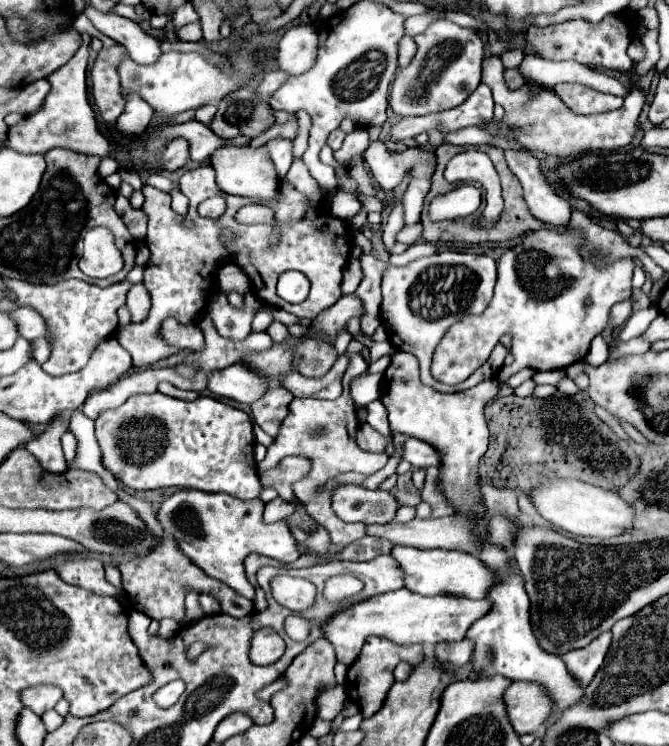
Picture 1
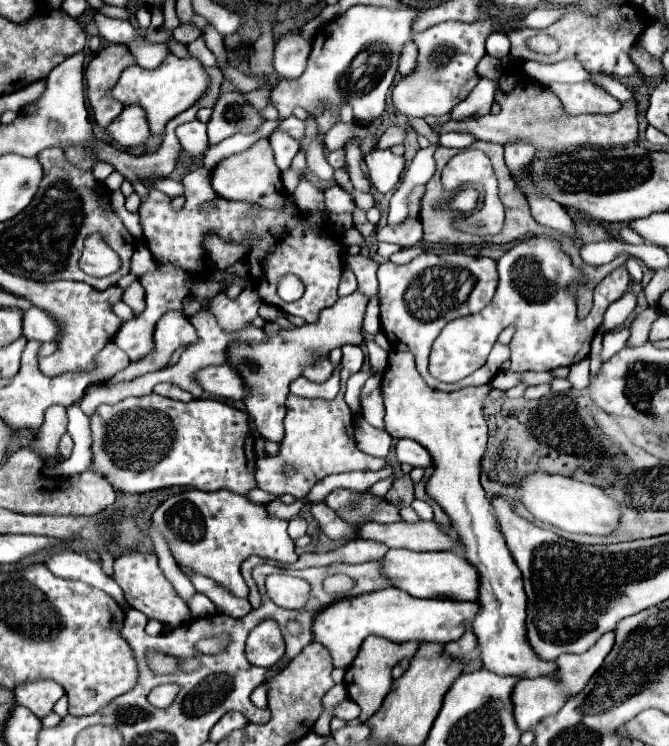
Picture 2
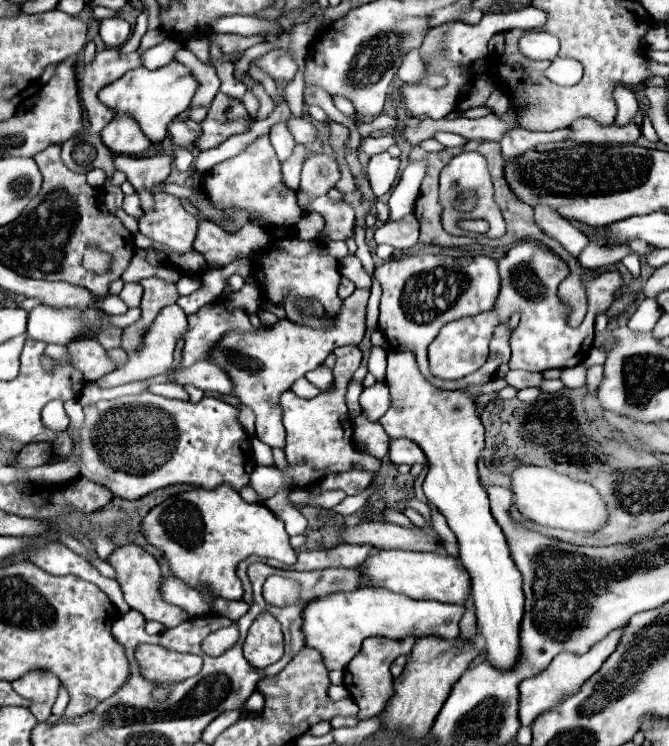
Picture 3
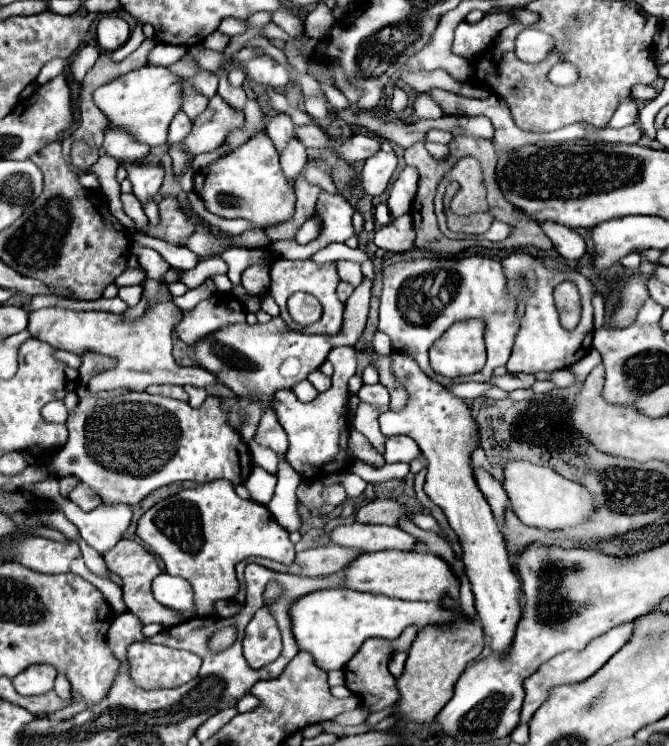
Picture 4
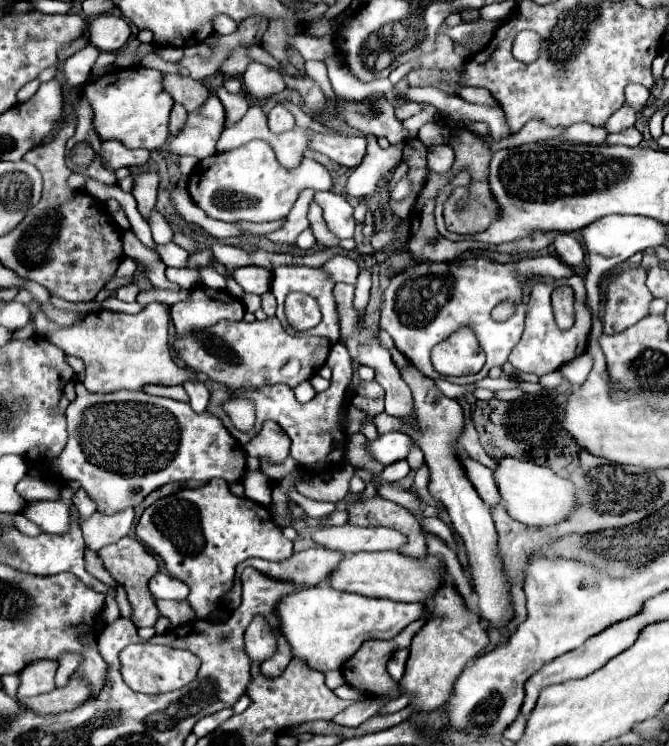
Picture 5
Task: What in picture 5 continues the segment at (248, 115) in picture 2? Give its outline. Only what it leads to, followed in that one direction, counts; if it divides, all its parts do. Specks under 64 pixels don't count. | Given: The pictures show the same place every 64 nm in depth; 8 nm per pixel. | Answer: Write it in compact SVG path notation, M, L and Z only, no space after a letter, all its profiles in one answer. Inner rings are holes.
M210 94L206 104L188 114L184 132L168 136L166 150L178 156L196 156L198 160L216 154L216 142L226 128L226 112L216 94Z

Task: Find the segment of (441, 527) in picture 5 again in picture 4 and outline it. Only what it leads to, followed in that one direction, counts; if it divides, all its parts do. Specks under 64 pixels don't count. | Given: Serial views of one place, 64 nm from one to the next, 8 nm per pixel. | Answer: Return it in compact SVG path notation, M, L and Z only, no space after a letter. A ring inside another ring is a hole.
M412 512L412 520L422 528L422 530L436 530L436 532L442 532L438 522L430 516L430 514L422 514L422 512Z

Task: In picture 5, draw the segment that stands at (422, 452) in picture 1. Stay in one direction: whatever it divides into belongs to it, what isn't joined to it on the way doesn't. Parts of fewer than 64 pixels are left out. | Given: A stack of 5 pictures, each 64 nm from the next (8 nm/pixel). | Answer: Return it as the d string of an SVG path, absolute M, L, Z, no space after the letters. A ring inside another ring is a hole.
M388 432L388 434L382 434L374 442L368 442L366 446L386 466L386 464L392 464L392 462L398 462L398 460L406 460L410 450L414 448L414 442L406 434Z

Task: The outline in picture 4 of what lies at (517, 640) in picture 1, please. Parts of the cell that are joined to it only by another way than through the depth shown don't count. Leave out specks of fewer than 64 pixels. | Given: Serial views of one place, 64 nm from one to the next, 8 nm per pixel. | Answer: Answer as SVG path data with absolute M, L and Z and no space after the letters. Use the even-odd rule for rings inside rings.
M392 352L390 360L396 382L400 382L408 392L408 402L400 412L388 410L380 414L380 428L386 436L410 436L420 446L428 468L424 492L436 506L442 508L450 528L460 540L464 572L472 584L476 614L482 624L484 636L488 638L492 652L504 654L512 646L516 626L522 616L522 584L510 564L504 534L494 520L484 494L480 494L478 482L474 478L472 452L480 444L478 424L472 418L468 404L448 392L444 386L424 376L410 354Z

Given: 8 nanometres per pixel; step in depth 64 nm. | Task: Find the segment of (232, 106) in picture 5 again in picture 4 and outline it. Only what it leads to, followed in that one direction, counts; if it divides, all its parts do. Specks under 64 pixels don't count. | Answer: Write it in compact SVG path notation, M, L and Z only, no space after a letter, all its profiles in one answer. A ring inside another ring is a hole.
M220 68L218 70L218 78L220 78L220 86L218 86L218 94L228 102L232 104L234 108L244 108L246 104L246 92L244 88L234 88L230 82L228 82L228 70L226 68Z

